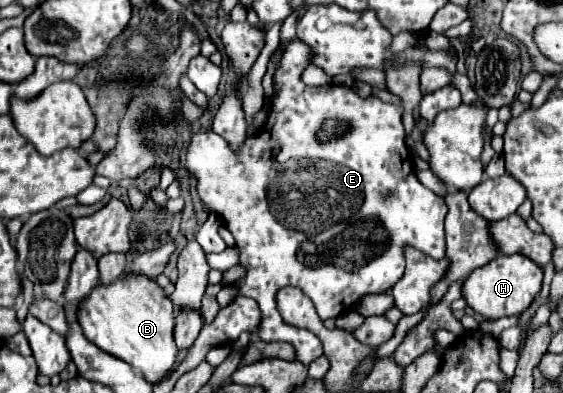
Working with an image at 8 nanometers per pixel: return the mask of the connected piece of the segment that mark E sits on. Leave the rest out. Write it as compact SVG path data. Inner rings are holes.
M294 36L273 77L274 98L268 122L254 138L244 142L240 154L232 154L226 140L214 132L194 134L186 152L186 168L198 180L200 198L226 220L226 228L232 232L236 248L240 250L238 264L246 270L246 276L232 284L236 288L234 298L254 298L262 310L262 330L258 338L264 342L292 344L296 360L306 366L322 356L322 342L312 332L282 322L276 308L276 292L286 286L296 286L312 298L322 320L338 318L350 312L362 296L386 292L402 278L406 246L432 258L442 258L446 254L444 218L448 212L444 198L424 188L414 176L412 154L404 142L402 110L374 96L364 100L348 86L306 86L302 72L310 60L312 48ZM326 120L338 120L348 126L348 130L330 142L320 142L318 132ZM306 160L314 160L318 168L308 170Z

